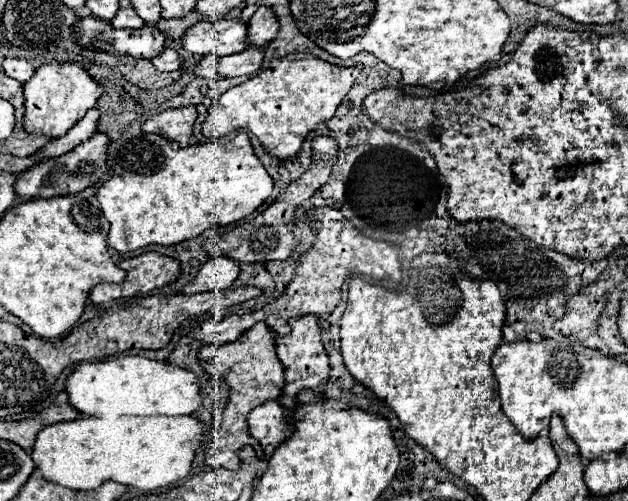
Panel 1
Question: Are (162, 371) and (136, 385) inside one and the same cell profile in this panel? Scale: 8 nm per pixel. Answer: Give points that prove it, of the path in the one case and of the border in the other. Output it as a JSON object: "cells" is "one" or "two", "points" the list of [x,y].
{"cells":"one","points":[[149,377]]}

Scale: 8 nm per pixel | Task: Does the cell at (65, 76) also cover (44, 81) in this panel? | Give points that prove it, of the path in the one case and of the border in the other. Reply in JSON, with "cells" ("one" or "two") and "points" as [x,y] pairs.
{"cells":"one","points":[[55,77]]}

